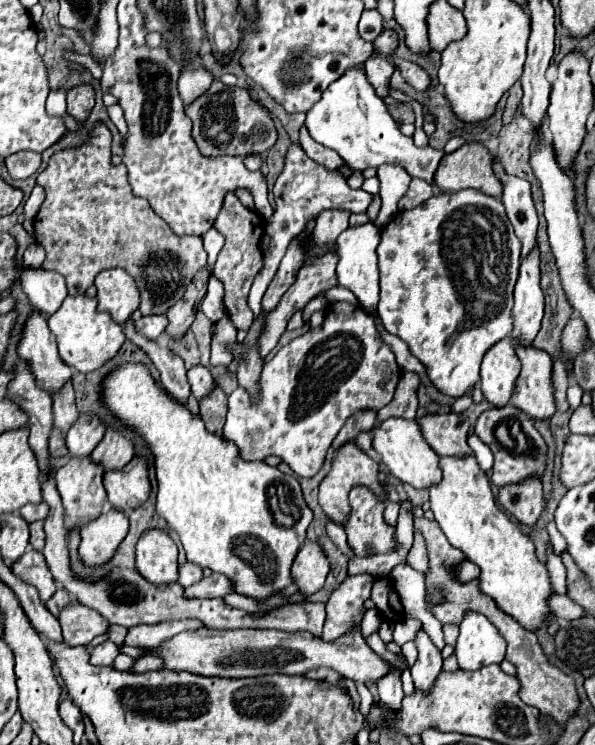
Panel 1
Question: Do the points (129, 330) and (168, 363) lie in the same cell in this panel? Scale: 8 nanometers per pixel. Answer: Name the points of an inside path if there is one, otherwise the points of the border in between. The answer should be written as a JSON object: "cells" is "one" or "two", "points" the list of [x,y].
{"cells":"one","points":[[150,347]]}

